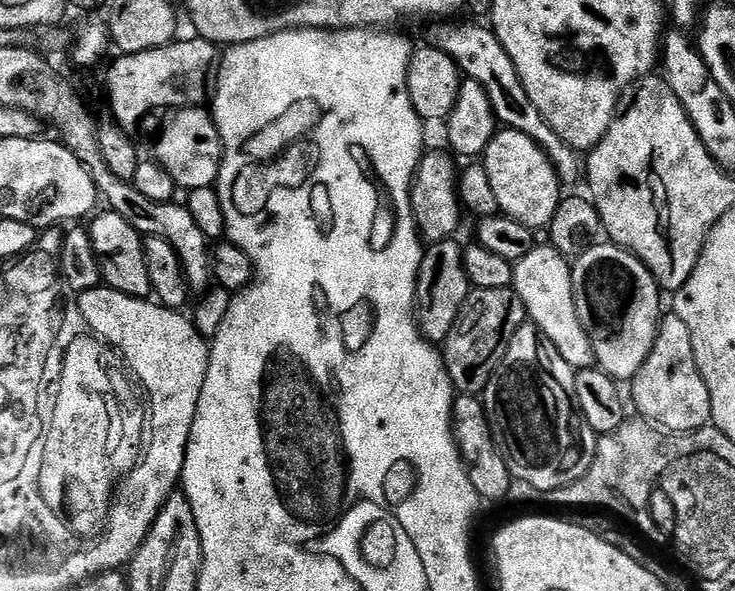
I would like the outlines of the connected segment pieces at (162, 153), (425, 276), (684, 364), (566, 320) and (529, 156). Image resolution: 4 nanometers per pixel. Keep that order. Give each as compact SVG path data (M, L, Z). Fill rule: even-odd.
M184 106L171 113L172 121L164 128L156 144L154 159L174 178L177 189L210 188L220 177L220 161L224 159L224 144L216 129L211 111L204 106Z
M449 238L429 243L420 263L418 278L416 279L416 309L414 312L416 323L421 337L433 346L443 345L445 338L450 334L450 326L454 326L454 318L458 318L458 310L470 291L468 275L464 270L464 255L461 245L456 245L456 242L455 239Z
M674 314L661 315L660 325L656 331L656 341L638 374L630 381L632 400L643 419L670 432L693 432L699 428L709 427L712 419L710 406L710 390L706 390L706 382L698 370L698 362L694 358L694 342L690 342L690 329L686 322Z
M533 246L523 258L515 261L511 287L522 298L527 319L537 324L542 334L554 342L558 354L566 358L573 370L579 370L593 367L594 357L592 343L588 341L588 330L578 311L578 292L572 289L572 268L568 260L569 257L556 247Z
M513 128L497 131L482 153L482 163L490 178L490 186L494 190L497 209L501 213L505 212L512 219L509 221L533 230L539 230L539 228L544 230L549 227L562 201L562 193L560 194L562 185L556 177L556 171L548 155L529 136Z

